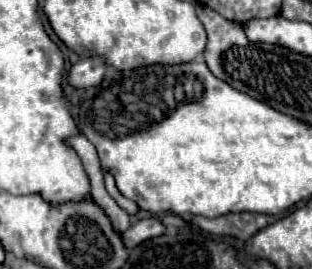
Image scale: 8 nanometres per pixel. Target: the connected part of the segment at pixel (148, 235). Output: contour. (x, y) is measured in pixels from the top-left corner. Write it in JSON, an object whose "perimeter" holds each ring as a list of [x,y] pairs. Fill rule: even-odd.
{"perimeter":[[[147,217],[147,219],[135,221],[135,223],[127,229],[127,233],[123,233],[123,241],[125,241],[125,235],[127,235],[127,247],[135,247],[135,245],[139,245],[141,241],[159,237],[161,233],[165,233],[163,223],[161,223],[157,217]]]}

